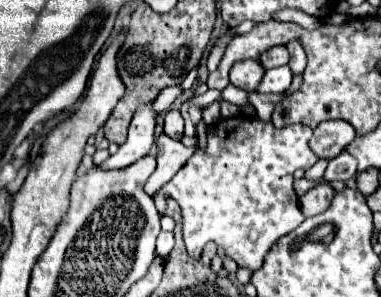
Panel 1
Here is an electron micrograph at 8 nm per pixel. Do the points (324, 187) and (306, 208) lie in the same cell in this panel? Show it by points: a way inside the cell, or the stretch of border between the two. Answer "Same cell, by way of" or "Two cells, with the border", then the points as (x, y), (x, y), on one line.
Same cell, by way of (317, 207)

